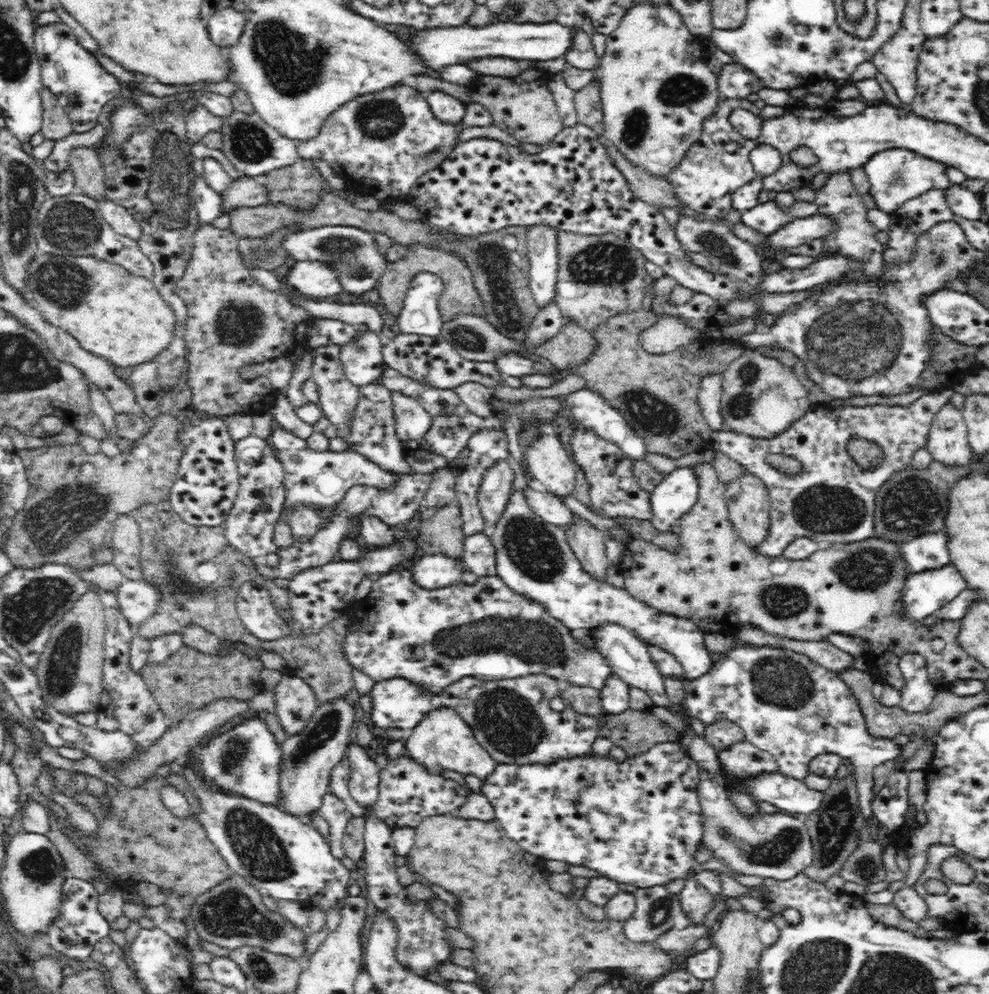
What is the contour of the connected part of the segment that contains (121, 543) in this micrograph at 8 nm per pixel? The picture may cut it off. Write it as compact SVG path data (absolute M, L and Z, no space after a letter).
M132 514L118 517L115 522L113 547L111 548L112 562L127 579L140 580L143 578L142 543L139 524L134 521Z

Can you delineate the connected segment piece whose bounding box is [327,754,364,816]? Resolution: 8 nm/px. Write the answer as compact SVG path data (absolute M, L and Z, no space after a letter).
M346 754L334 768L330 770L328 776L327 793L338 799L348 812L353 816L361 816L364 809L362 809L352 798L349 792L349 778L350 778L350 759Z

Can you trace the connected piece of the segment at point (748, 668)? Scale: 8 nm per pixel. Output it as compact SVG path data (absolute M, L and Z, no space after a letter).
M740 642L738 650L716 662L710 674L698 680L686 681L685 693L688 720L700 720L706 727L720 720L739 725L745 733L745 740L772 754L777 760L779 772L790 778L802 781L809 772L810 760L815 756L832 752L842 757L851 770L849 779L854 781L860 812L864 817L862 828L856 832L856 849L861 844L874 841L875 816L871 805L876 796L875 768L888 759L896 759L898 747L892 739L870 734L860 701L836 673L789 649L760 648Z

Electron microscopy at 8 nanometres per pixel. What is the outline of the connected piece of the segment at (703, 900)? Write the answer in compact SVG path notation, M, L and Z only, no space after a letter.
M692 874L683 881L682 888L678 892L685 914L693 916L695 922L703 922L702 914L712 902L713 894L699 881L696 874Z

